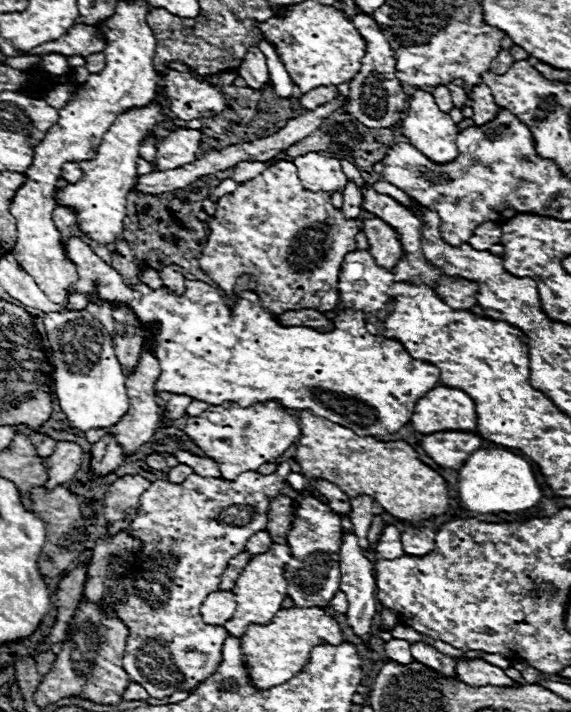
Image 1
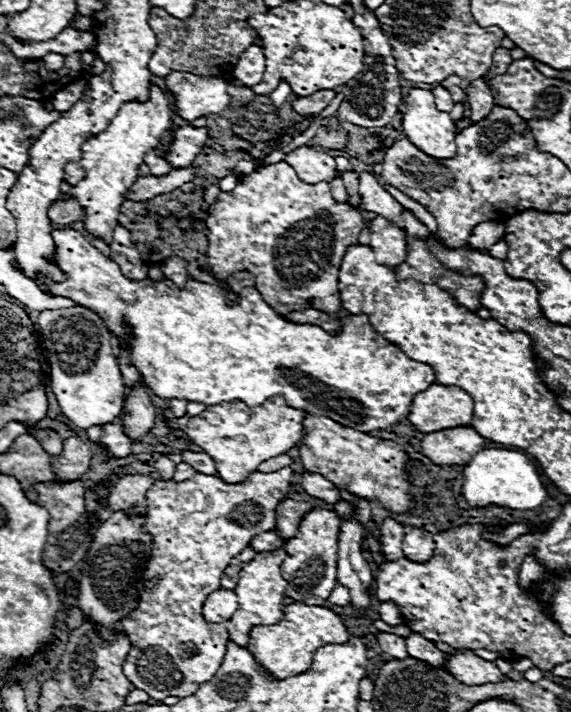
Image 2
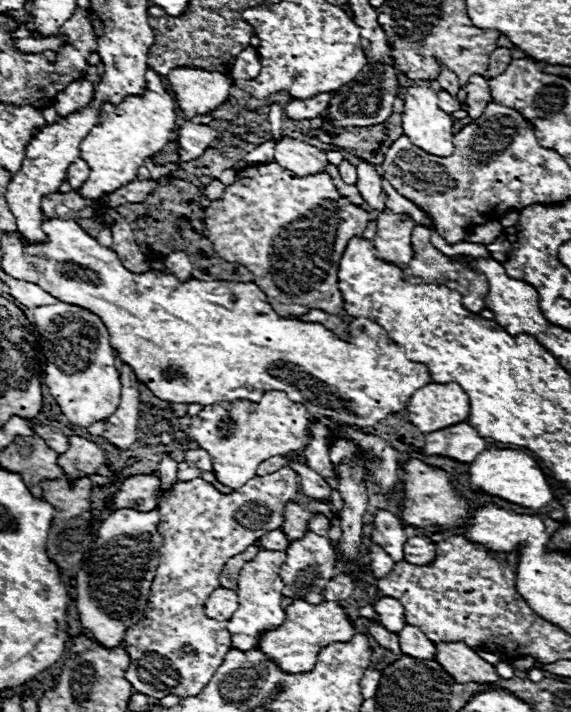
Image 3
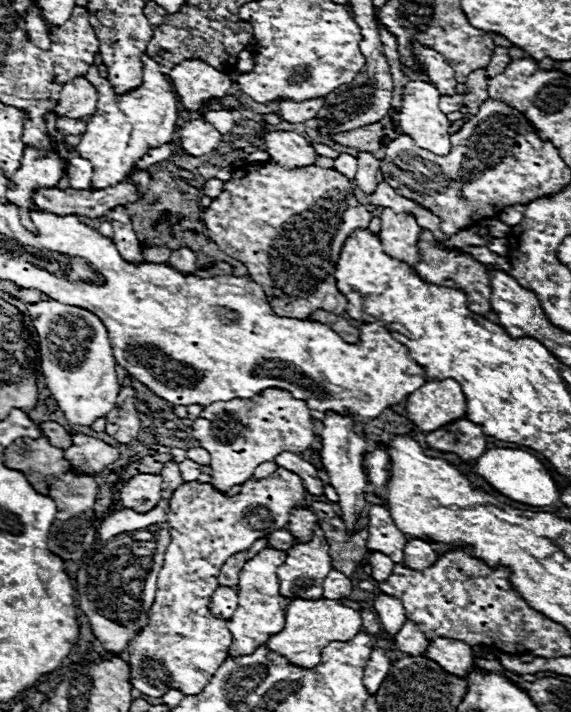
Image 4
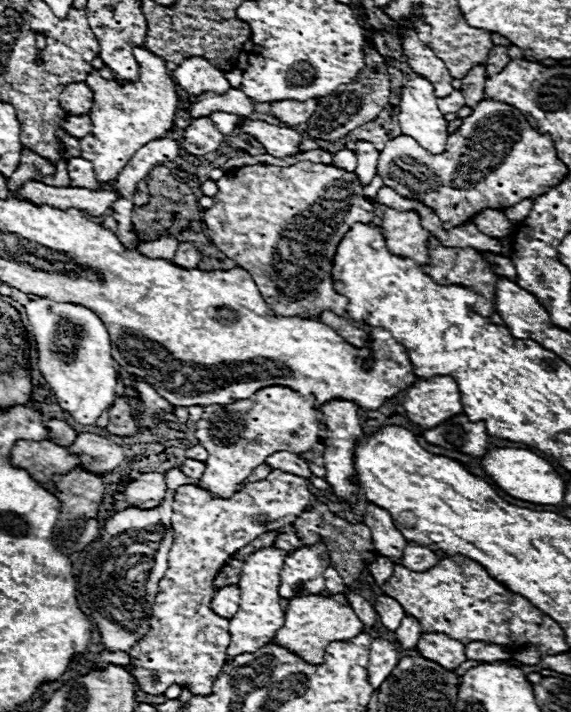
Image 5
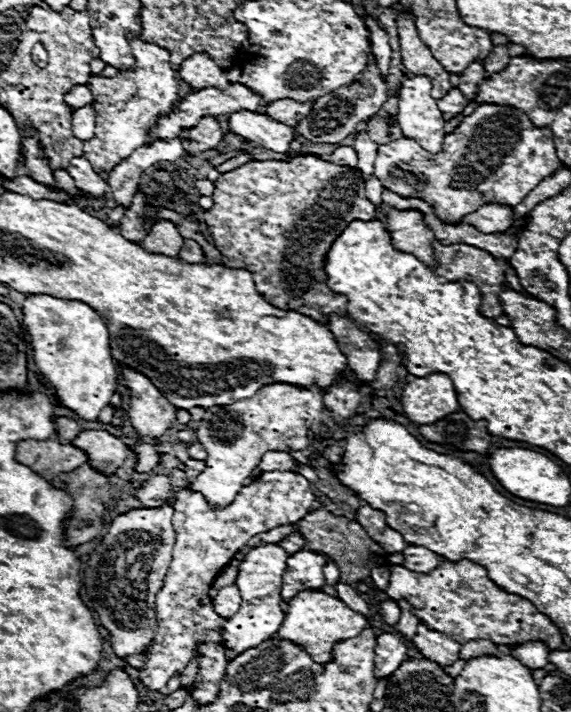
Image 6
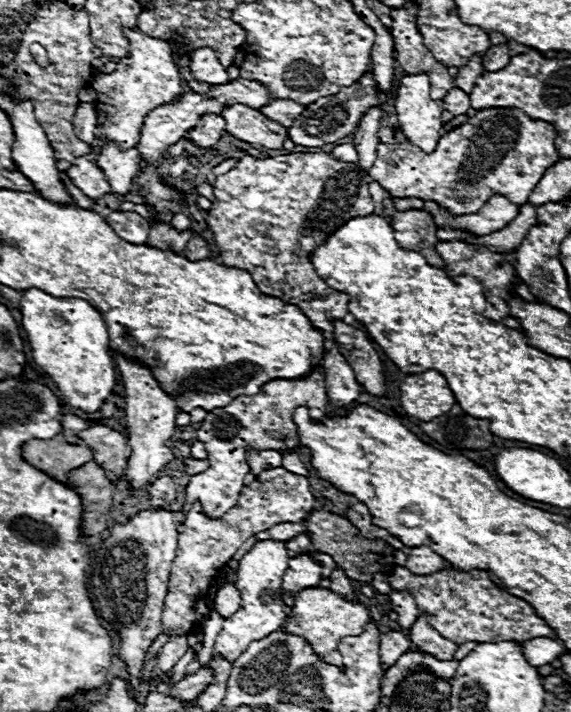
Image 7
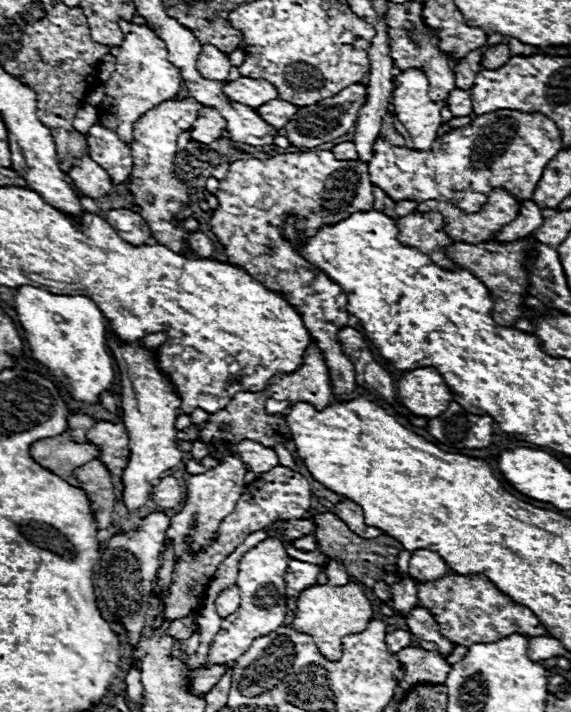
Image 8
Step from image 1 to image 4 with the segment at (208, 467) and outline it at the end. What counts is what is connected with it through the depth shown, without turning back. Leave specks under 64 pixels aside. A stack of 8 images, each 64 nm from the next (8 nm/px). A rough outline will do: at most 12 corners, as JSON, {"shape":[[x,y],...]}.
{"shape":[[204,448],[186,450],[186,458],[208,466],[210,456]]}

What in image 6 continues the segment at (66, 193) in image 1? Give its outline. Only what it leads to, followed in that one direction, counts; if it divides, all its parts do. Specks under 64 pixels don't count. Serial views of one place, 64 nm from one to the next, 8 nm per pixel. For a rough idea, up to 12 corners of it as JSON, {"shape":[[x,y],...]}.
{"shape":[[130,36],[132,70],[92,76],[100,174],[144,146],[178,100],[170,52]]}

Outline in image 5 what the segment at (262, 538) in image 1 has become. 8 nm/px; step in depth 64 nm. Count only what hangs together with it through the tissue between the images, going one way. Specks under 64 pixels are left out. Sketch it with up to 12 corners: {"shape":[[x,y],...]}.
{"shape":[[294,532],[280,534],[274,546],[284,552],[294,552],[302,546]]}

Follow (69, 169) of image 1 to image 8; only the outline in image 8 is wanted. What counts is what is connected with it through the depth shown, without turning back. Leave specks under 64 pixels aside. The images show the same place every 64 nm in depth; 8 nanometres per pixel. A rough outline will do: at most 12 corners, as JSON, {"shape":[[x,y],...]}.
{"shape":[[90,156],[68,170],[72,184],[88,198],[112,190],[112,180]]}

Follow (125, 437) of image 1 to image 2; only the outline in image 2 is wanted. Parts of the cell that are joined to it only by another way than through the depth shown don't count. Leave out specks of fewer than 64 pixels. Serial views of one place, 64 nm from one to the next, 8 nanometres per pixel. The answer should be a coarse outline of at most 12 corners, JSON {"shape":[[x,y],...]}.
{"shape":[[142,386],[128,396],[124,424],[138,442],[154,424],[154,404]]}

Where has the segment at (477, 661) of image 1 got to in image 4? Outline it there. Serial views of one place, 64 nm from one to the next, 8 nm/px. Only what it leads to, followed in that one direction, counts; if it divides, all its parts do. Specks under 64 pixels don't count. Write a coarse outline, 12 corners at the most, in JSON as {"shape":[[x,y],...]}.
{"shape":[[430,638],[426,658],[464,678],[472,648],[460,640]]}

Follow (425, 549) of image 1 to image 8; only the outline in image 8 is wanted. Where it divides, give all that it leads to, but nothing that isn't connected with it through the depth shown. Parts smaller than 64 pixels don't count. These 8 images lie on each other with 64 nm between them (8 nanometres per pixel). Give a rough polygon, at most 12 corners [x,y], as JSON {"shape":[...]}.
{"shape":[[416,550],[410,576],[420,582],[450,574],[432,550]]}

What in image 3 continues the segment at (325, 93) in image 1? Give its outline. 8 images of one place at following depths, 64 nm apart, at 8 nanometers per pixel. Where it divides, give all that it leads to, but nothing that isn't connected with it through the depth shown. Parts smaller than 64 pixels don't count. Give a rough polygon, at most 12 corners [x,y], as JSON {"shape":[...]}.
{"shape":[[330,94],[310,100],[292,100],[284,112],[290,120],[320,116],[330,102]]}

